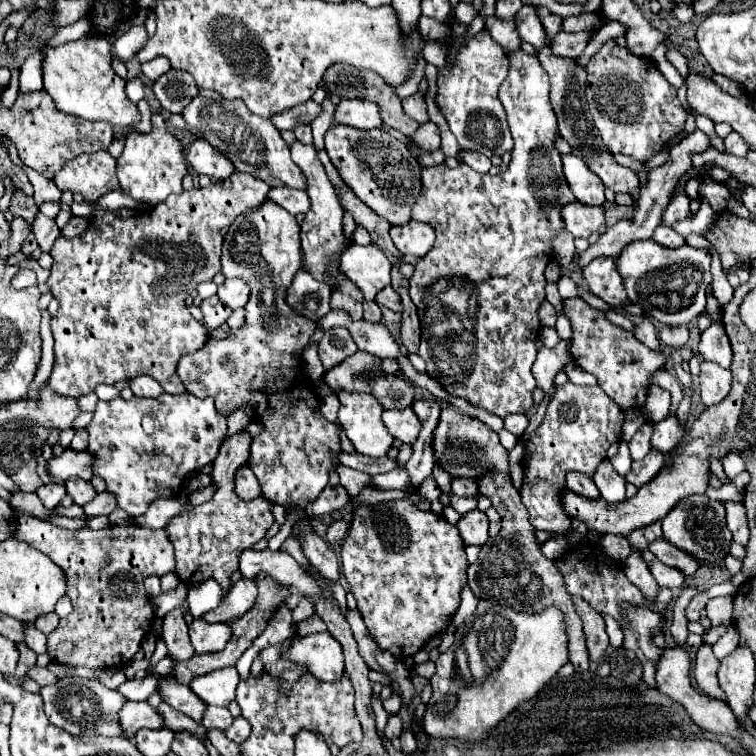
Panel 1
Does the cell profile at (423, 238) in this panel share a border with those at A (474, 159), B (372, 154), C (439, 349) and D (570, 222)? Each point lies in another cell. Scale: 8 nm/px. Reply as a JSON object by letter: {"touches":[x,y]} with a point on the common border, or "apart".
{"A":"apart","B":{"touches":[402,224]},"C":{"touches":[434,233]},"D":"apart"}

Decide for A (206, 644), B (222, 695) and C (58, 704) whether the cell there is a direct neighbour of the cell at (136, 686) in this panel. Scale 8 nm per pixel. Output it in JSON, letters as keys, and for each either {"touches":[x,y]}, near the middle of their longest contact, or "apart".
{"A":"apart","B":"apart","C":{"touches":[121,694]}}

